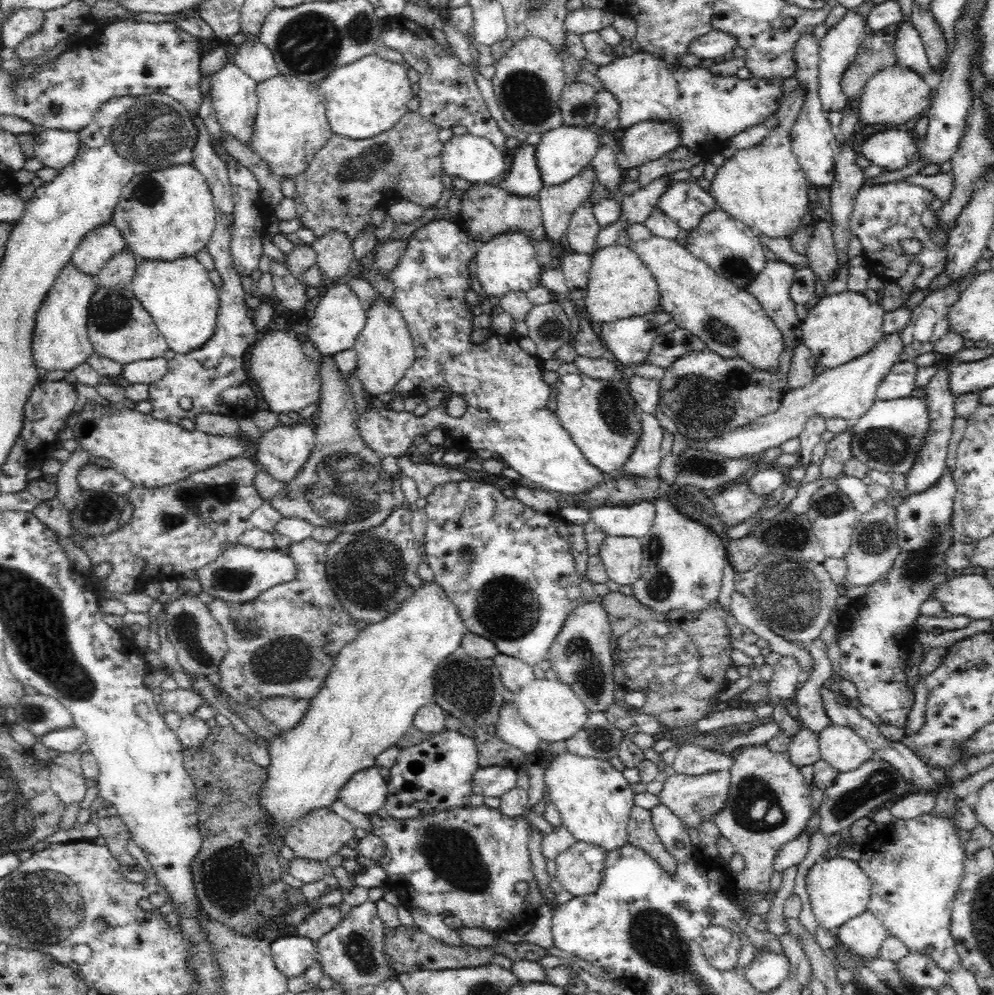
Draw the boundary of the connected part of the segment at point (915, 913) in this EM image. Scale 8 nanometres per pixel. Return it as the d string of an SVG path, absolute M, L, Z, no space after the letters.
M954 808L952 810L950 817L934 817L928 812L910 820L896 818L889 827L877 830L866 839L861 858L857 860L871 881L871 898L867 910L882 922L890 935L899 938L910 953L922 954L924 949L932 949L930 958L940 970L947 973L956 970L961 964L951 934L951 913L956 892L964 878L964 860L968 857L963 849L964 843L956 835L959 828L952 819Z

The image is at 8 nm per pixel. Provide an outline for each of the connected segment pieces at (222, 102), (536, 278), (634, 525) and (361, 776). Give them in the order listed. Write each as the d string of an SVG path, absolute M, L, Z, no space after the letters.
M224 64L219 72L211 76L210 97L212 97L216 118L224 133L245 145L252 138L252 132L254 132L254 120L258 106L256 88L257 82L234 64Z
M522 231L502 233L488 242L478 246L475 256L476 278L487 296L504 296L512 291L528 292L540 285L540 264L536 258L536 251L528 234Z
M653 502L628 505L608 505L590 510L591 520L609 536L628 536L642 539L656 518Z
M374 766L356 772L340 788L338 800L356 812L370 815L384 806L388 798L388 783L380 774L380 767Z

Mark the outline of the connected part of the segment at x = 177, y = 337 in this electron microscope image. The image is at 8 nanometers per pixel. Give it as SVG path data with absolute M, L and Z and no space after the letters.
M195 256L173 261L139 259L130 283L132 293L152 315L170 350L186 354L204 346L214 334L219 289L210 281L208 271Z

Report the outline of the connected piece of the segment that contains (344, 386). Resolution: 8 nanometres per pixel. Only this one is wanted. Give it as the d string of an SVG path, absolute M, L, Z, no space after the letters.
M322 355L319 375L321 376L321 396L318 402L320 408L316 412L319 423L316 428L315 448L304 464L303 470L269 501L280 513L281 518L302 519L314 526L336 527L339 533L365 532L382 524L398 505L396 496L392 495L393 478L381 469L383 457L372 451L360 435L361 416L356 410L356 401L348 387L347 378L340 375L340 369L333 357Z

